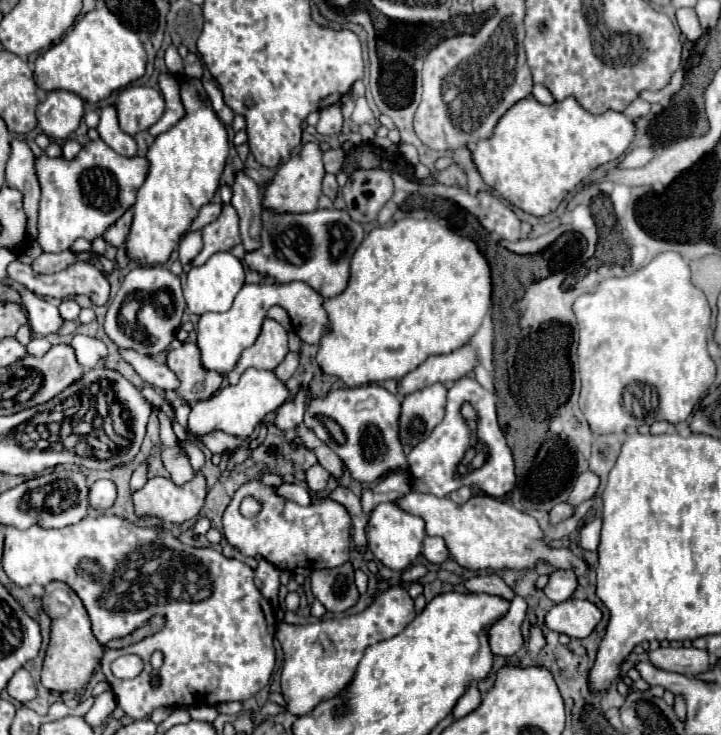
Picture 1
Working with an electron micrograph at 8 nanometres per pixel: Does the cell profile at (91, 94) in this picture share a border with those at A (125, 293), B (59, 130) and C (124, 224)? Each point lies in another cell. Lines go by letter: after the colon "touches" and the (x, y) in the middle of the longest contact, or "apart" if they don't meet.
A: apart
B: touches (69, 91)
C: apart

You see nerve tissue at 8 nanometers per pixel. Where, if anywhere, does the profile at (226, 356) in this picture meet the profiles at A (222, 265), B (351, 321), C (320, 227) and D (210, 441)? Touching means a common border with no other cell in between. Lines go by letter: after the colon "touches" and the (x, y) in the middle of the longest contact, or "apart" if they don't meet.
A: touches (228, 308)
B: touches (327, 321)
C: touches (304, 283)
D: apart

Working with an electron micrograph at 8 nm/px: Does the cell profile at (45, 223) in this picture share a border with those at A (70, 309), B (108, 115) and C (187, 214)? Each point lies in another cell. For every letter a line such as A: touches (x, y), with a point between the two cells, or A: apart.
A: apart
B: touches (115, 151)
C: touches (143, 181)

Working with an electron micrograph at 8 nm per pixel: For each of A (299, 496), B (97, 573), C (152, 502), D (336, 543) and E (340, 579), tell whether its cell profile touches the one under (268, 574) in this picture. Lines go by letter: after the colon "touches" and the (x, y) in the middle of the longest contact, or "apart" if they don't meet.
A: apart
B: touches (258, 588)
C: apart
D: touches (272, 564)
E: apart

